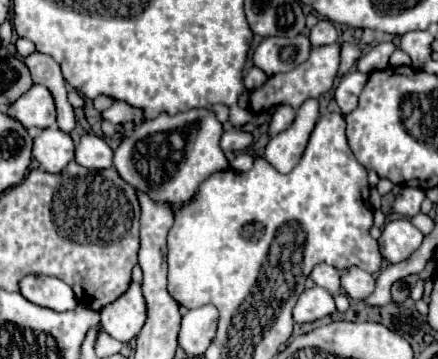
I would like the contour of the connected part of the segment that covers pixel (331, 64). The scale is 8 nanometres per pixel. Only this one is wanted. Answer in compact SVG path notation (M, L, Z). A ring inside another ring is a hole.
M329 44L325 48L313 48L311 56L305 64L293 68L293 72L271 76L263 86L249 92L249 108L251 112L267 112L277 104L291 104L293 108L301 106L307 98L321 98L325 92L333 88L335 76L339 68L339 44Z

